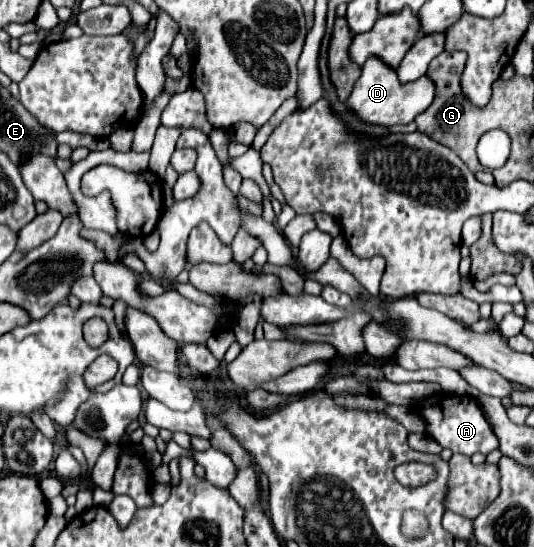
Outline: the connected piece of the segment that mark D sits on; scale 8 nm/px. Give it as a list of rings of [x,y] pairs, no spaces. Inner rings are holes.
[[[373,56],[363,64],[361,78],[357,80],[347,104],[351,110],[359,114],[361,120],[369,124],[381,124],[381,126],[395,126],[395,124],[409,124],[417,114],[421,114],[429,104],[433,102],[435,84],[429,76],[421,76],[415,82],[403,84],[395,72],[395,68],[389,68],[383,64],[381,58]]]

